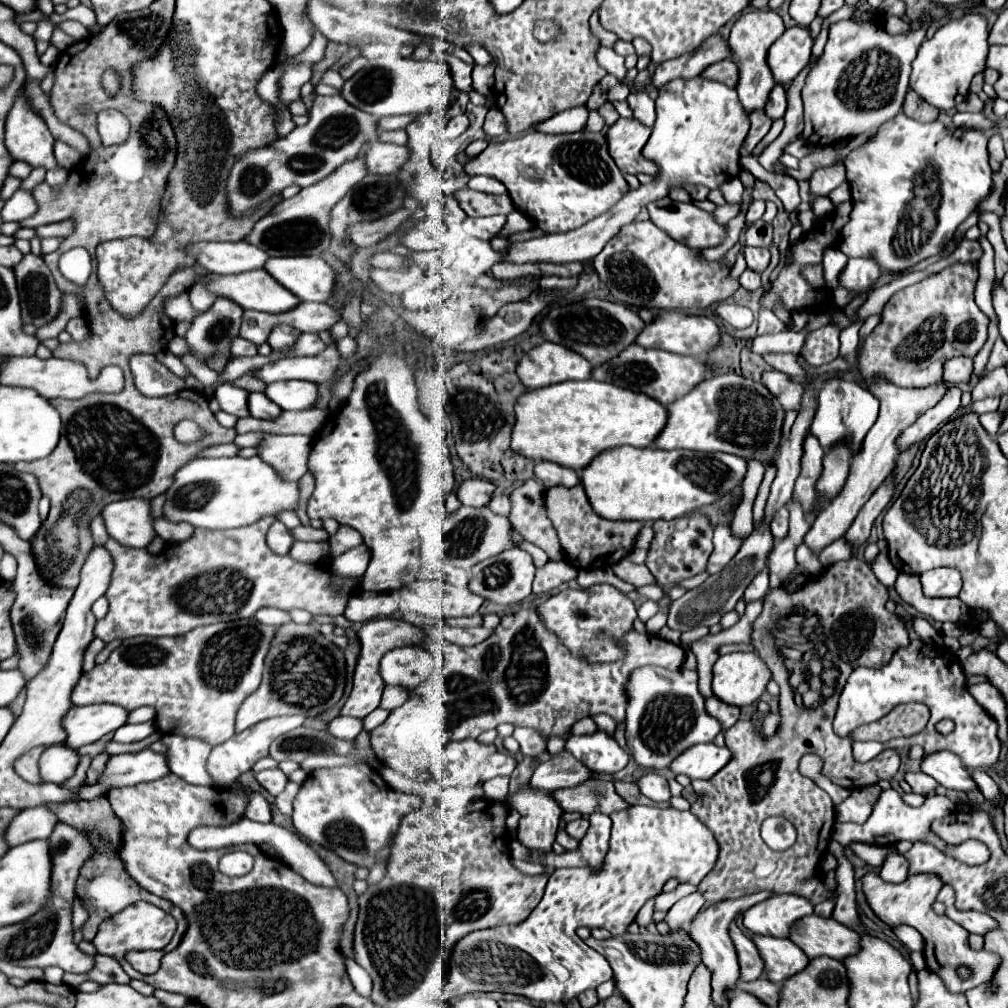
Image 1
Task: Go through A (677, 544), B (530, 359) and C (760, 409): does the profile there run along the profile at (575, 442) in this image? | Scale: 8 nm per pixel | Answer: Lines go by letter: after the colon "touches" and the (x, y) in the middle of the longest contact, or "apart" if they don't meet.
A: apart
B: touches (558, 383)
C: touches (664, 426)

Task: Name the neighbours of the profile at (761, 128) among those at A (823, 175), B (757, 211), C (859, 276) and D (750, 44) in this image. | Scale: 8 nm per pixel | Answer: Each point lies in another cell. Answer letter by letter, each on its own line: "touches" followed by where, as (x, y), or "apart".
A: apart
B: apart
C: apart
D: touches (755, 108)

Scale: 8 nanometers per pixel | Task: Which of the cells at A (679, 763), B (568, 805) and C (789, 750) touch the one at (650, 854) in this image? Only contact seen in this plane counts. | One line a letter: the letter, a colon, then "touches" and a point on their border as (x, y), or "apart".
A: apart
B: touches (620, 810)
C: touches (714, 837)

